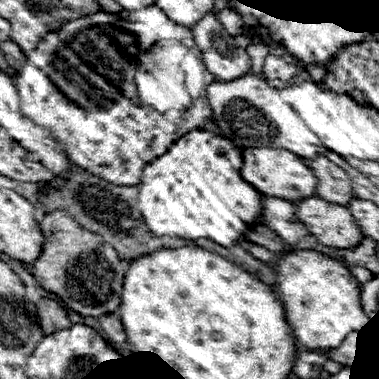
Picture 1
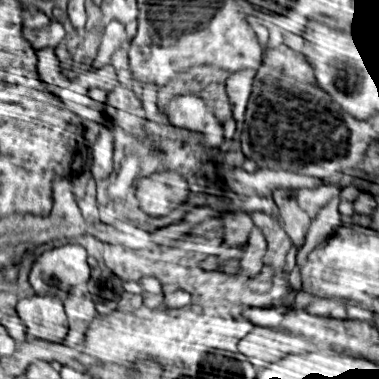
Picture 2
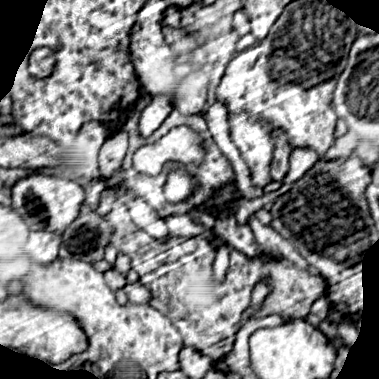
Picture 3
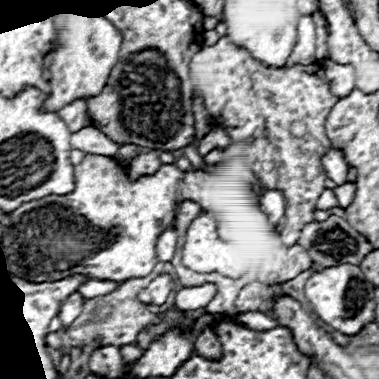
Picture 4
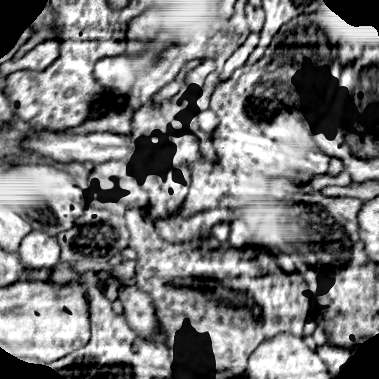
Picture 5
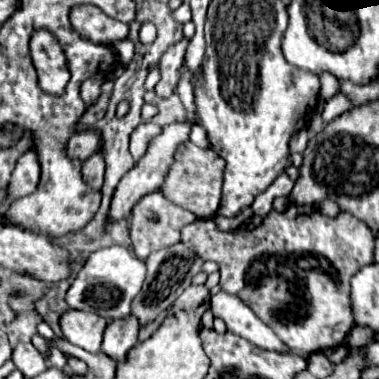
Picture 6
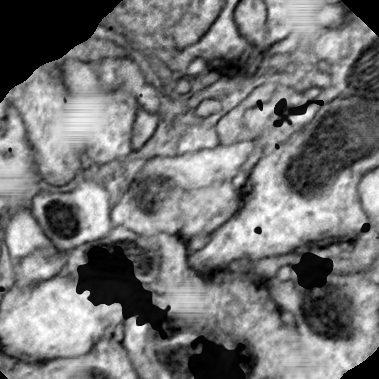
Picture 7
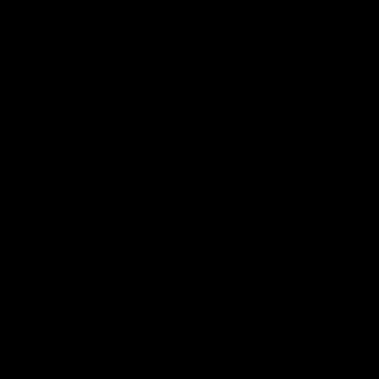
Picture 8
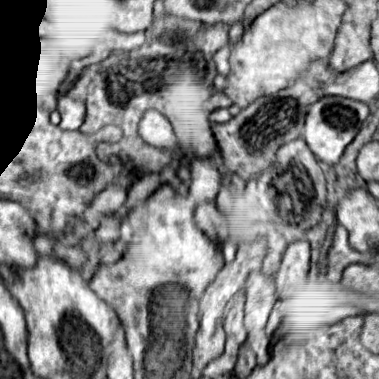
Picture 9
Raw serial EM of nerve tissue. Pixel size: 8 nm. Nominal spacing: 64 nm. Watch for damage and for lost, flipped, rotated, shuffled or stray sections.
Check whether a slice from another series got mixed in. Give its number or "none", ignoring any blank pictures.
1

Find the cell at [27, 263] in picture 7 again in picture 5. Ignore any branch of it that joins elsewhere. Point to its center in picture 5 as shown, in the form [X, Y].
[40, 251]

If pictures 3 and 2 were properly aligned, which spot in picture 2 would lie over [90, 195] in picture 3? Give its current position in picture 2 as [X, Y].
[89, 247]

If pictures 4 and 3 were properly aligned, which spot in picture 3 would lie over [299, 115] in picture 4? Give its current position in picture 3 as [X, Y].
[202, 312]

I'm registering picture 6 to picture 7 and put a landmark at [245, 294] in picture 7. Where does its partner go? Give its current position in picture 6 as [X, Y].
[284, 217]

